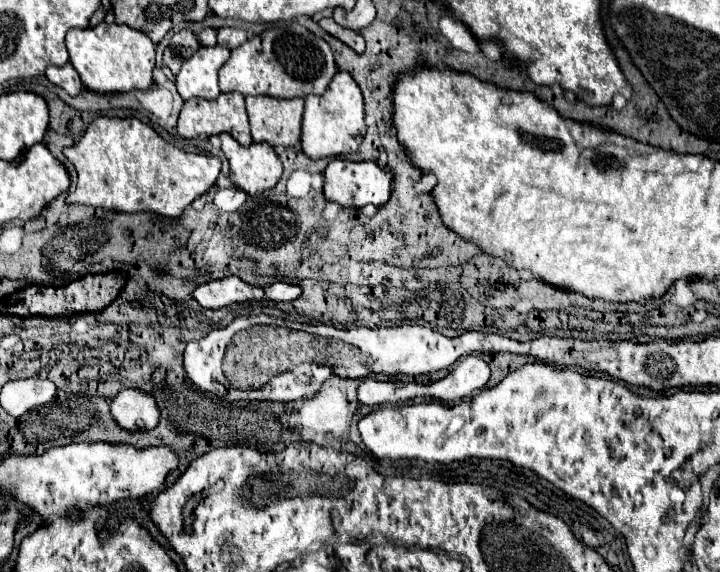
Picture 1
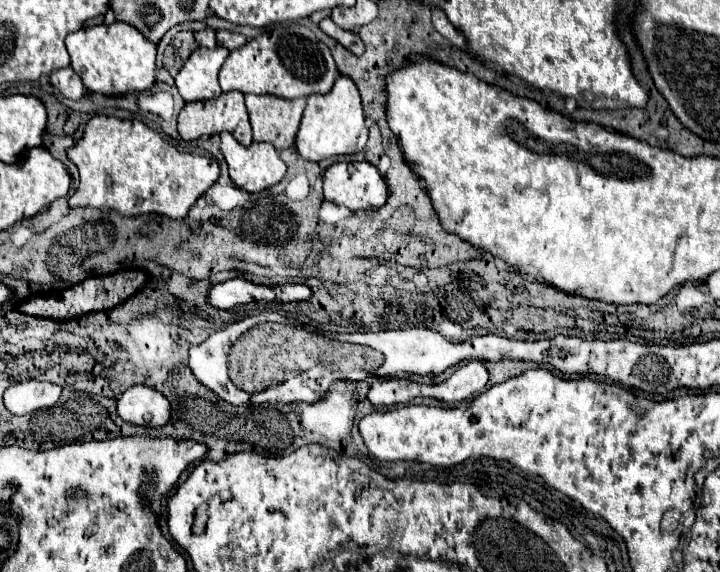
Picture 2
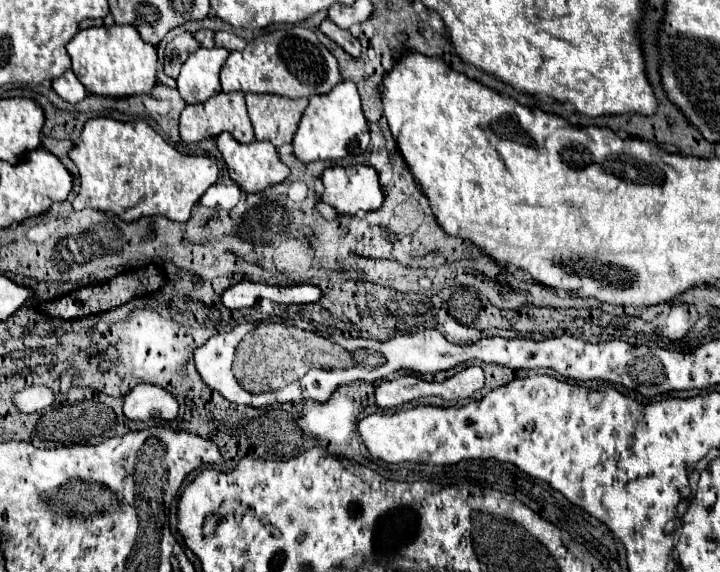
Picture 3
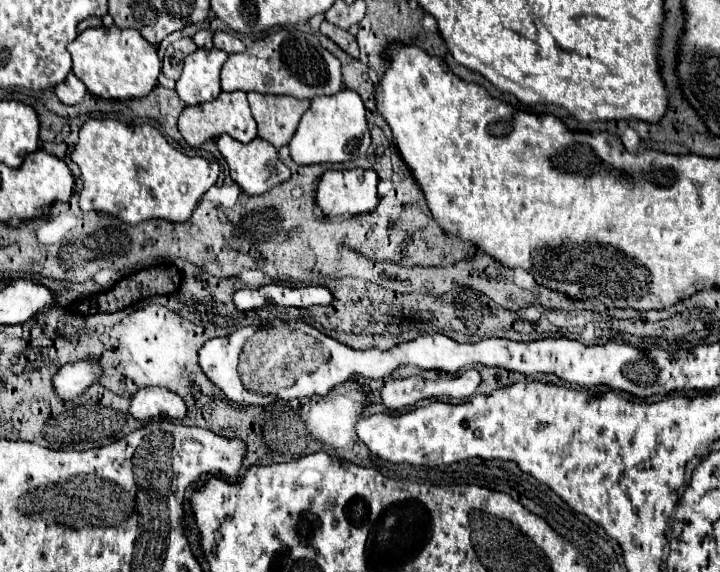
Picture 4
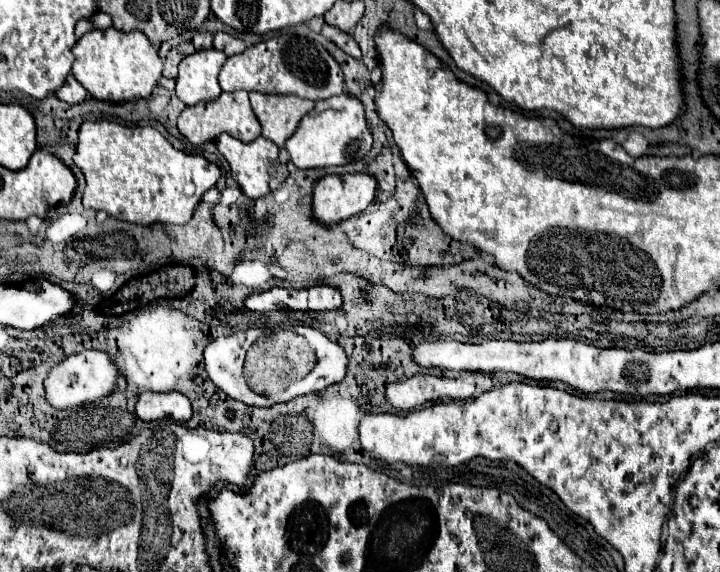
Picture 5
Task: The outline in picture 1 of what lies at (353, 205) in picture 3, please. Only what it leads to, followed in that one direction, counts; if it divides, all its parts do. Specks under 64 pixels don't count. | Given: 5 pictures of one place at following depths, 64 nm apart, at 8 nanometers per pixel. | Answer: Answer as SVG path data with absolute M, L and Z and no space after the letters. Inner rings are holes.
M332 160L324 170L324 196L326 200L346 208L362 208L366 204L382 206L390 198L390 182L392 182L392 172L388 168L380 168L376 162Z

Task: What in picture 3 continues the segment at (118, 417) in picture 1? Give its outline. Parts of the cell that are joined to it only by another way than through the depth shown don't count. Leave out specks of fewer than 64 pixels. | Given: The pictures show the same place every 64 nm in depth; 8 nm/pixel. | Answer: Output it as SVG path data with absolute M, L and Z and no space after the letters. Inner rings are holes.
M138 384L124 396L124 416L130 420L174 420L178 410L176 396L154 384Z

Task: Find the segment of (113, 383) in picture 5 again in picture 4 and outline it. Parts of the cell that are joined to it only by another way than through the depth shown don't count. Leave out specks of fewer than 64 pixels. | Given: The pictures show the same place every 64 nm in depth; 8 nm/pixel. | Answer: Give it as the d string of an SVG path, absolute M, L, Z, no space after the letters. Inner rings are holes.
M86 358L64 364L52 378L54 392L58 400L74 400L90 390L94 384L100 384L104 370L100 370L100 358Z

